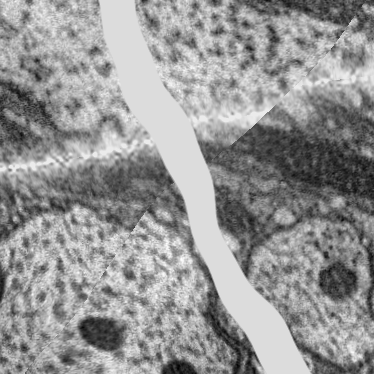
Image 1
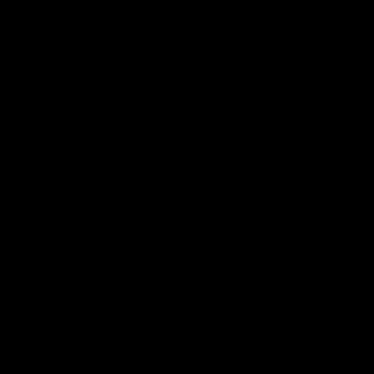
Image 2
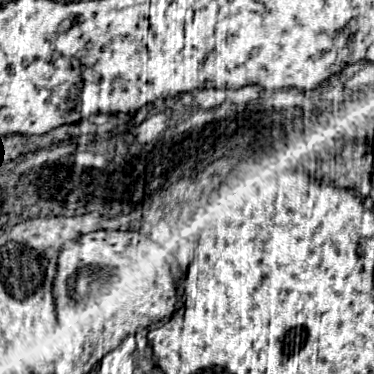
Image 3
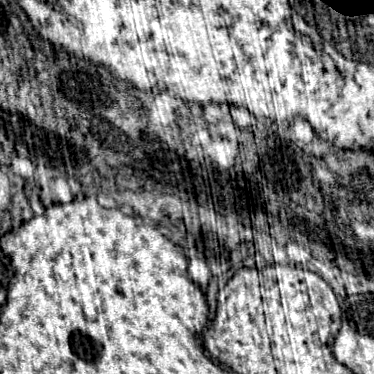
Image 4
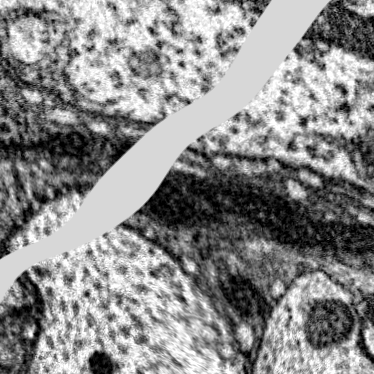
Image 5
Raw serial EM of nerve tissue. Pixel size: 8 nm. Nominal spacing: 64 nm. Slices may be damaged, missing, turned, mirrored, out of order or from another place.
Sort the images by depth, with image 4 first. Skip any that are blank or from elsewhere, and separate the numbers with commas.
4, 1, 3, 5

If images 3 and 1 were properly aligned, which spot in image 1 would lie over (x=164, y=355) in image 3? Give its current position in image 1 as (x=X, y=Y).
(x=222, y=371)

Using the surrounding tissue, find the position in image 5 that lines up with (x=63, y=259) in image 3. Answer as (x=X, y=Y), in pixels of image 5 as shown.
(x=347, y=299)

